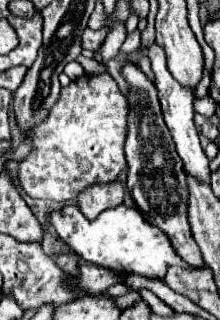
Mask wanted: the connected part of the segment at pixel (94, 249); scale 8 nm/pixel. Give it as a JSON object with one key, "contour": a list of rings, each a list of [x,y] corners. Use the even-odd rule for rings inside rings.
{"contour":[[[75,204],[63,206],[61,210],[55,210],[49,216],[49,222],[55,226],[59,238],[69,244],[69,248],[79,254],[83,260],[103,266],[115,272],[129,272],[129,274],[143,274],[147,278],[163,278],[167,266],[183,266],[189,268],[173,250],[169,238],[143,220],[141,212],[137,208],[129,208],[121,204],[119,208],[109,208],[107,212],[101,212],[93,222],[87,220]]]}

